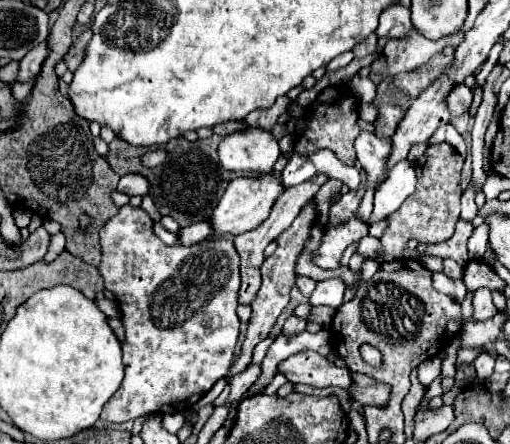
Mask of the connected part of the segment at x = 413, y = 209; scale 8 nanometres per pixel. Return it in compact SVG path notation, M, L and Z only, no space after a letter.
M451 143L429 145L423 159L417 161L417 189L411 197L403 201L403 205L389 217L389 227L381 237L383 261L397 261L401 251L405 249L409 239L417 239L419 243L441 243L451 239L455 231L455 223L461 213L461 169L463 155Z

